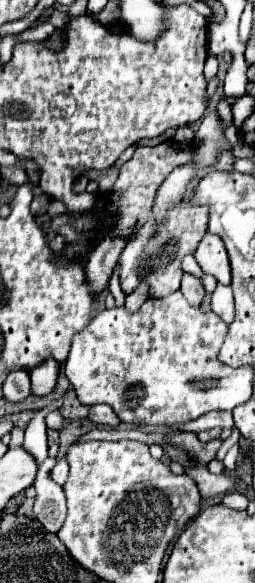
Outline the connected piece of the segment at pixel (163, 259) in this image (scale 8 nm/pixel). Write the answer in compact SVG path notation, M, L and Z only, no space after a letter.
M222 151L218 155L218 159L216 159L214 165L200 169L190 179L188 189L182 195L180 203L174 209L168 211L168 215L166 215L166 219L162 223L156 225L154 235L150 237L150 241L148 241L148 245L142 251L140 261L138 261L138 275L140 275L140 281L148 283L148 295L150 295L150 299L160 299L160 297L166 297L168 293L174 293L174 291L180 289L180 279L184 275L184 271L182 271L182 259L184 259L184 255L190 255L190 253L196 251L198 243L202 241L202 237L208 231L208 207L206 205L194 205L190 201L196 185L210 171L232 171L232 169L234 169L234 155L232 155L232 151Z

